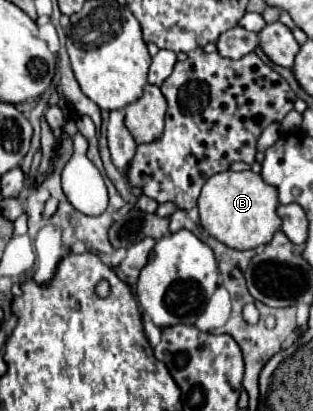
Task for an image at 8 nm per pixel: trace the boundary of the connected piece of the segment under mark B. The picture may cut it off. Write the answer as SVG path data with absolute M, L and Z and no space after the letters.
M251 170L245 172L219 172L211 176L199 196L197 208L201 226L219 242L235 250L253 250L271 242L271 236L281 228L281 220L275 212L279 206L275 188L263 182L263 178Z

